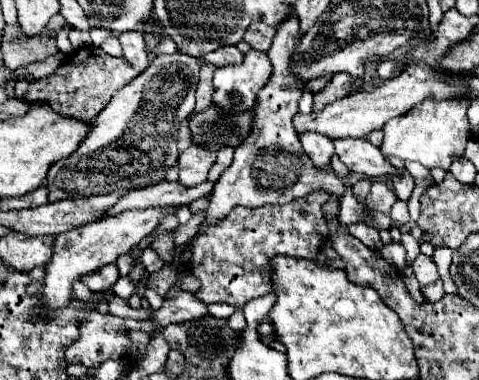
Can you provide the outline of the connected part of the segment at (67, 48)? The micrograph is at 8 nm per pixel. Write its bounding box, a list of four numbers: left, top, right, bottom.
[57,25,73,55]

